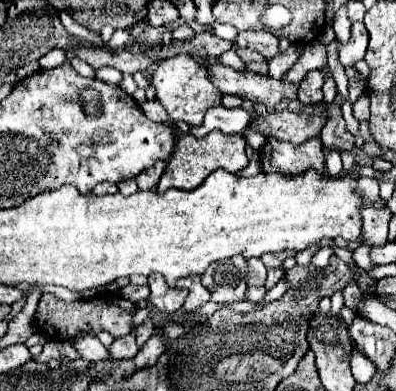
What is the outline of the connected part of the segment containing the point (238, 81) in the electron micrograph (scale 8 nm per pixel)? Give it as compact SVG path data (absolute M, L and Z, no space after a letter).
M223 65L207 67L211 81L225 95L237 95L251 103L263 103L269 113L277 111L277 103L283 99L297 99L297 87L287 81L271 79L253 71L235 71Z

